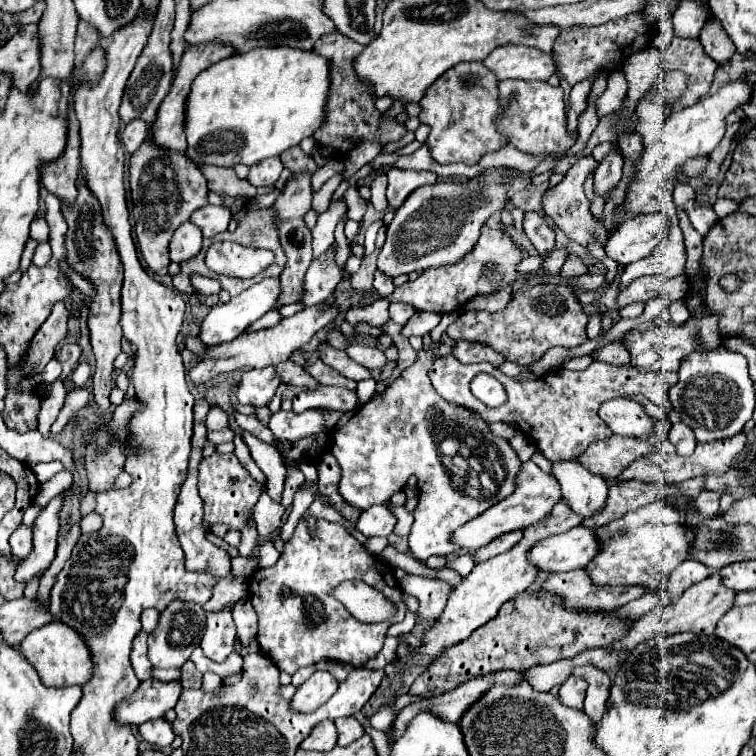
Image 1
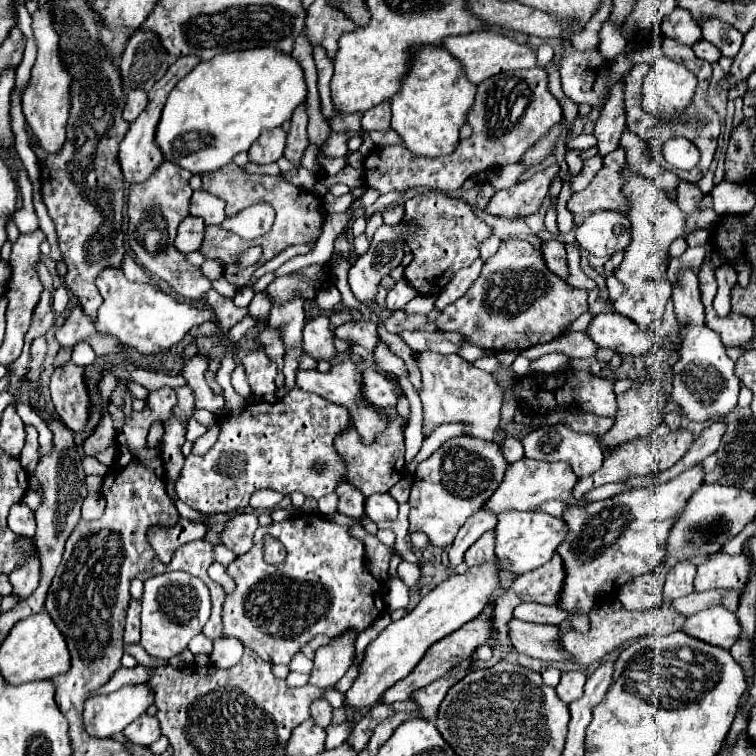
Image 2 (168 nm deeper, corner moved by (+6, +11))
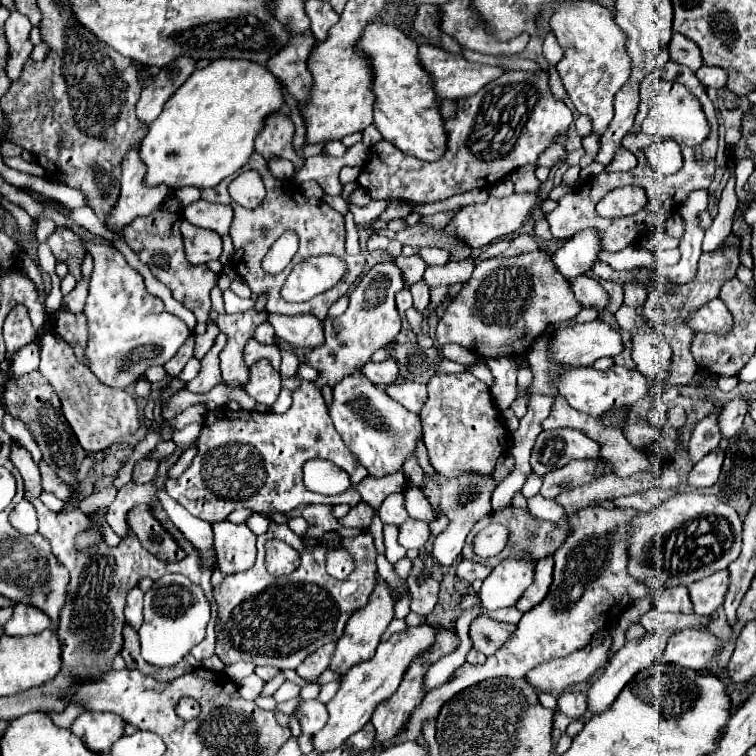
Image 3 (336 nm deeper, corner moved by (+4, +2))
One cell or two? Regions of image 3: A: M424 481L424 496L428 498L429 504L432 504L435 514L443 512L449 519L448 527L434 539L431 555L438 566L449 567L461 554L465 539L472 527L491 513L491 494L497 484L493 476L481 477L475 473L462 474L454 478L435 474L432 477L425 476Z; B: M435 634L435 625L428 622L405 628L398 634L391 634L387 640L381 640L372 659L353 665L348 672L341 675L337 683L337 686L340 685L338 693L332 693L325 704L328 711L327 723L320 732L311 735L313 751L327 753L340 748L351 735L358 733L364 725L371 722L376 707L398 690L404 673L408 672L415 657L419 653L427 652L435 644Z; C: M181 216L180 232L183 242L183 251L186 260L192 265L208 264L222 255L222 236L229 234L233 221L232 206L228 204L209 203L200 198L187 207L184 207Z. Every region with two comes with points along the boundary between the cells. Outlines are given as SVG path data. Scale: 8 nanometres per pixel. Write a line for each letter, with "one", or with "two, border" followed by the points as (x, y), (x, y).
A: one
B: one
C: two, border (183, 219), (185, 218), (195, 226), (213, 230), (221, 236)

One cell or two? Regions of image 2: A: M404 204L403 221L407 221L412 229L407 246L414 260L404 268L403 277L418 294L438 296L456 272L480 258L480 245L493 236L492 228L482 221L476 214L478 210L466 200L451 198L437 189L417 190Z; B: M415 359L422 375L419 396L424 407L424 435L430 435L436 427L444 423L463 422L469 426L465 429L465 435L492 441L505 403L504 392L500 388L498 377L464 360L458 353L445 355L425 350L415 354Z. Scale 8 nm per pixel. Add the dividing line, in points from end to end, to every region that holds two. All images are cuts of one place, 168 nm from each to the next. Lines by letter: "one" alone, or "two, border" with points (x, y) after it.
A: one
B: one

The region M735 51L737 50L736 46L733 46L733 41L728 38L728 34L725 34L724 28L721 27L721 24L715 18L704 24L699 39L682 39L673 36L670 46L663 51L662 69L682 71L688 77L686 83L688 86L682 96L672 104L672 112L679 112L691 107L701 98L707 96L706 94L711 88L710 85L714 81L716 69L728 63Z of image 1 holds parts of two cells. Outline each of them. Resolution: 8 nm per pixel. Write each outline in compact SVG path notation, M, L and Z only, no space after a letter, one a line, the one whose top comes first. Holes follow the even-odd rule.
M715 18L704 24L699 40L707 57L720 67L728 63L730 57L737 51L733 41L728 38L728 34L725 34L724 28Z
M673 36L670 46L663 51L662 69L682 71L686 74L686 90L672 104L672 112L679 112L695 105L707 96L714 81L716 62L704 53L699 39L682 39Z

